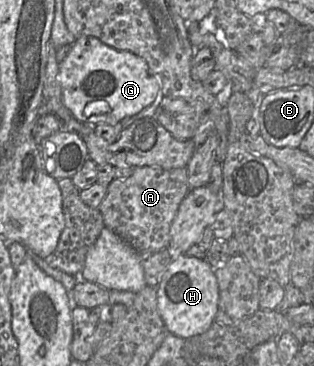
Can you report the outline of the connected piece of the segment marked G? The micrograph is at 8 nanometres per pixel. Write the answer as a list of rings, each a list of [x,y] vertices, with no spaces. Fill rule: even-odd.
[[[94,36],[77,38],[58,68],[58,81],[65,107],[78,121],[92,126],[97,123],[117,124],[152,104],[160,93],[160,82],[150,72],[143,58],[129,51],[112,48]],[[96,100],[106,101],[109,111],[87,117],[84,114],[85,105]]]

